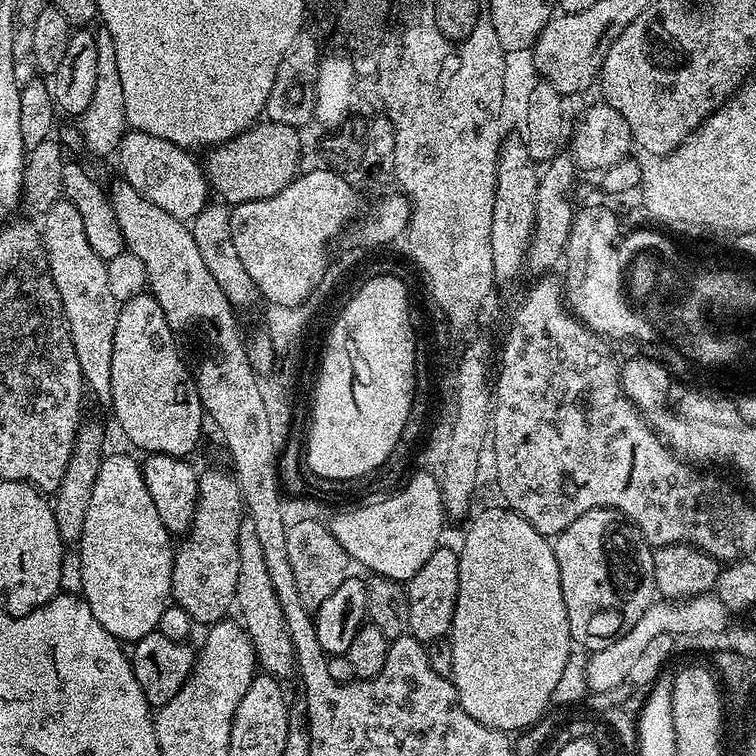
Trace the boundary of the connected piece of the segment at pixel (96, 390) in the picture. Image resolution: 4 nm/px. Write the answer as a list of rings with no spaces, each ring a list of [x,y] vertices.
[[[56,200],[42,213],[42,220],[44,224],[39,225],[39,230],[48,269],[62,298],[62,310],[70,338],[74,342],[74,354],[78,354],[78,366],[84,375],[87,391],[96,395],[98,403],[111,405],[110,354],[114,348],[114,326],[118,322],[120,304],[110,290],[107,263],[98,254],[94,254],[86,238],[86,226],[82,226],[82,214],[74,210],[69,200]]]

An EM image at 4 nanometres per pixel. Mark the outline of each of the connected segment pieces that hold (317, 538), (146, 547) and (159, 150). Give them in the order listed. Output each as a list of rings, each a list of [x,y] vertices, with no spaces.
[[[292,520],[286,534],[286,554],[290,557],[290,566],[294,570],[294,582],[298,585],[298,595],[302,606],[315,610],[346,582],[350,574],[350,561],[346,550],[334,538],[331,527],[320,520]]]
[[[109,453],[103,457],[86,509],[78,553],[81,558],[82,598],[90,606],[94,618],[121,642],[135,642],[157,631],[162,610],[169,607],[172,595],[172,558],[174,540],[168,527],[158,518],[158,509],[146,490],[144,469],[139,459],[126,454]]]
[[[128,130],[120,139],[119,156],[119,175],[130,186],[134,186],[134,190],[138,190],[142,198],[152,200],[154,206],[162,206],[166,214],[174,214],[174,218],[191,222],[208,207],[210,203],[208,177],[201,161],[199,164],[189,149],[180,148],[174,142],[166,142],[162,138],[154,138],[154,134]]]

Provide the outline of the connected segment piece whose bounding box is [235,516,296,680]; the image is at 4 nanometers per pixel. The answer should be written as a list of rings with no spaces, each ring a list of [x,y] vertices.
[[[247,516],[238,530],[238,581],[235,587],[236,608],[242,616],[241,623],[245,632],[251,638],[259,667],[267,674],[277,679],[295,675],[295,648],[289,636],[288,627],[282,608],[278,603],[278,596],[274,593],[273,582],[267,569],[266,558],[263,557],[262,542],[255,529],[252,519]]]

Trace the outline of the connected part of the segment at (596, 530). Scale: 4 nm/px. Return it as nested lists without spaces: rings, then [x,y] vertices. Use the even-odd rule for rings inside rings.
[[[612,508],[588,510],[582,518],[570,522],[554,537],[552,549],[558,562],[570,634],[589,653],[626,635],[657,599],[653,549],[643,538],[638,539],[637,529]]]

